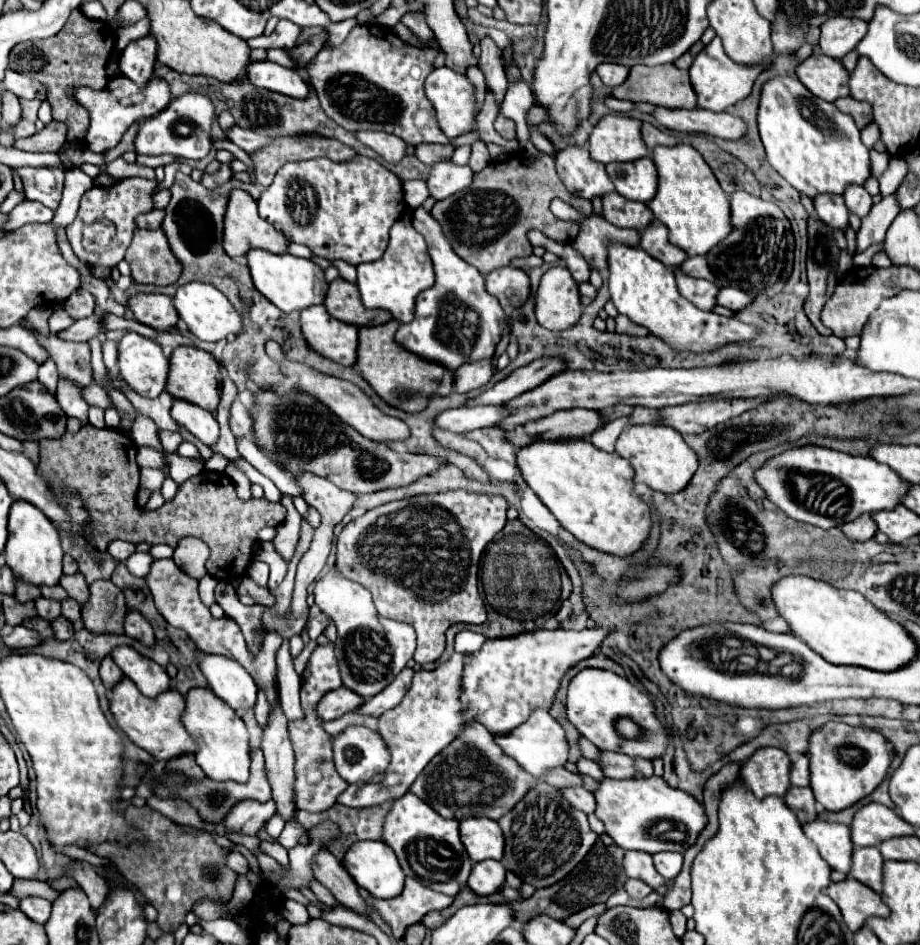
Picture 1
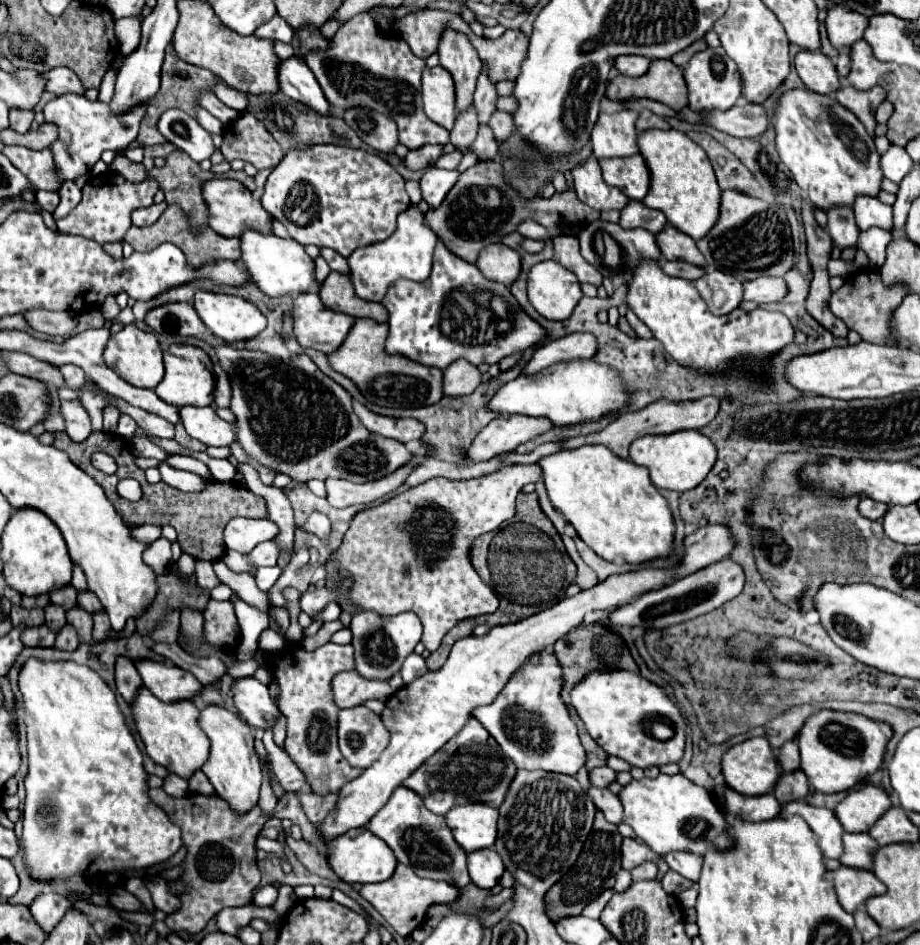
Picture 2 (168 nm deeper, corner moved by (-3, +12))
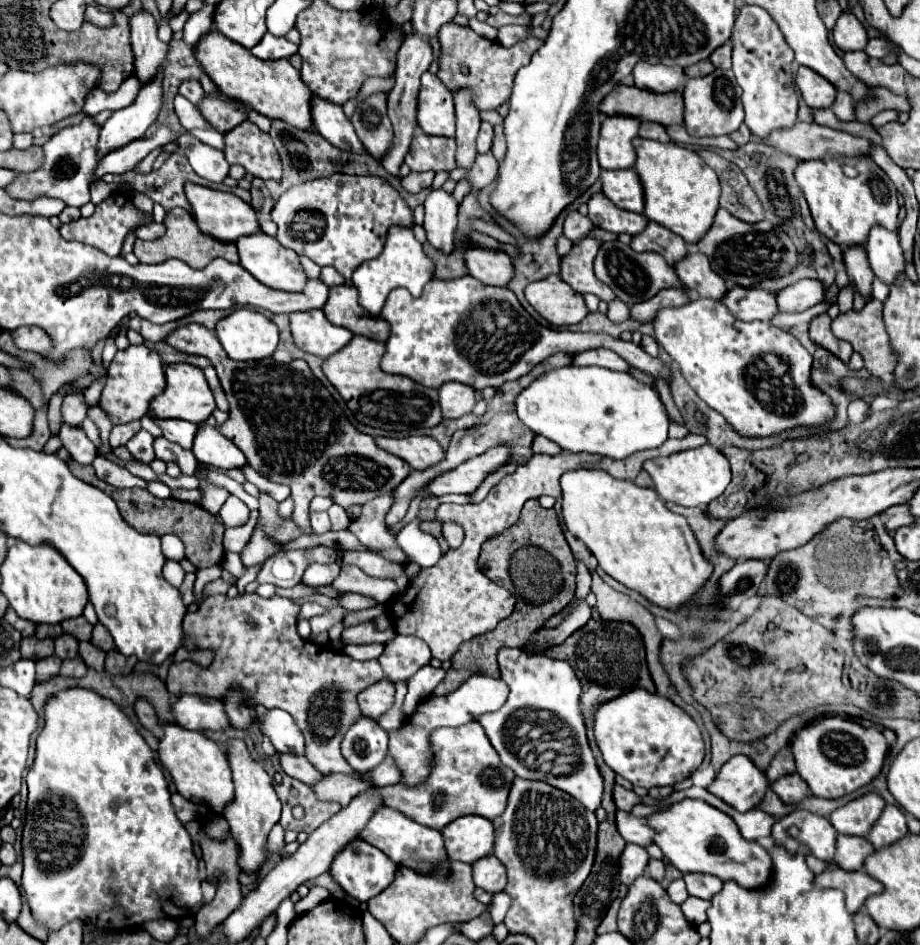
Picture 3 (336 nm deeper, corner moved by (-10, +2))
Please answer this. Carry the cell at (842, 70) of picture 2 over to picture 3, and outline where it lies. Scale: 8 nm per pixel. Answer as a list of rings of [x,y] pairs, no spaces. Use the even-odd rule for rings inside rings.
[[[838,91],[838,97],[836,97],[832,109],[834,109],[838,119],[854,121],[854,111],[852,111],[854,109],[854,99],[852,99],[852,95],[848,91]]]

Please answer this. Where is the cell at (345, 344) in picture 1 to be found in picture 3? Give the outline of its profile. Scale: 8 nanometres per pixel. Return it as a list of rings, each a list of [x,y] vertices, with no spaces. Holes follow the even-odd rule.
[[[320,309],[292,313],[290,327],[292,327],[292,337],[296,347],[306,353],[318,355],[322,359],[338,353],[354,337],[352,331],[332,325],[324,317],[324,311]]]

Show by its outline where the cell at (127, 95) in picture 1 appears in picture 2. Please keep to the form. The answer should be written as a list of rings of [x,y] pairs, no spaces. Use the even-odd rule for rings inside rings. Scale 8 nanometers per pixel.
[[[61,95],[53,101],[49,101],[43,109],[45,115],[45,123],[53,123],[57,125],[57,139],[53,141],[53,145],[49,145],[49,149],[53,149],[53,161],[57,161],[57,173],[61,173],[61,183],[65,181],[75,181],[77,177],[91,173],[93,165],[101,159],[101,153],[107,149],[127,149],[135,139],[137,139],[137,131],[139,131],[139,123],[145,115],[145,105],[137,105],[135,109],[131,109],[125,115],[111,115],[109,105],[101,103],[101,101],[89,101],[85,97],[79,95]]]

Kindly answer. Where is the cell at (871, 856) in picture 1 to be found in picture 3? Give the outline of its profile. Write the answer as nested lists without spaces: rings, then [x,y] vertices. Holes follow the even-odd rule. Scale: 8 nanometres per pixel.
[[[838,835],[836,841],[836,857],[834,861],[844,871],[860,871],[864,865],[864,859],[872,855],[876,849],[866,837],[854,837],[854,835]]]

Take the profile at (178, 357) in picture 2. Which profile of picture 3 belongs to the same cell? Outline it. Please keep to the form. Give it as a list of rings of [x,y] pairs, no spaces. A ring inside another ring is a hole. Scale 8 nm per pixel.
[[[190,363],[168,365],[166,367],[166,383],[168,385],[166,385],[164,393],[160,393],[150,403],[152,415],[158,415],[160,419],[170,417],[170,419],[184,419],[184,421],[190,421],[190,423],[202,423],[216,409],[214,395],[212,395],[210,387],[208,387],[208,381],[206,381],[206,377],[204,377],[204,373],[202,373],[200,367],[190,365]]]

